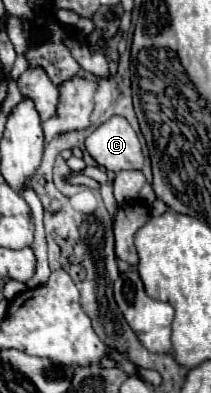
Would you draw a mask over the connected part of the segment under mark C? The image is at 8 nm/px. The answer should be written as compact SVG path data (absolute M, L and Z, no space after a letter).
M112 117L96 127L84 141L92 159L108 171L142 169L144 157L138 135L124 117Z

